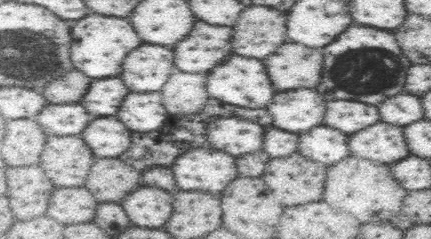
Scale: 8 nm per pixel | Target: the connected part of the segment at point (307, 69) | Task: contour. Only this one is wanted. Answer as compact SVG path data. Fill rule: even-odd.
M295 42L283 44L263 62L275 90L279 92L295 88L315 88L321 82L323 56L315 48L307 48Z

